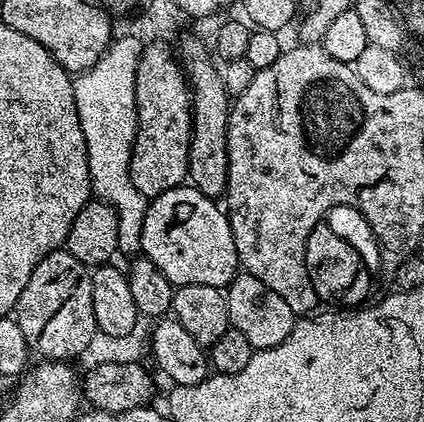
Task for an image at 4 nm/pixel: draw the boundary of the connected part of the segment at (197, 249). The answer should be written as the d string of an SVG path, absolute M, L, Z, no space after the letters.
M181 186L174 190L166 190L162 194L151 197L148 209L142 222L142 238L140 239L140 252L147 256L162 274L174 286L181 284L197 284L198 286L214 286L227 289L234 277L238 275L240 259L238 250L234 246L234 234L230 230L228 213L220 208L215 199L202 194L195 186Z

